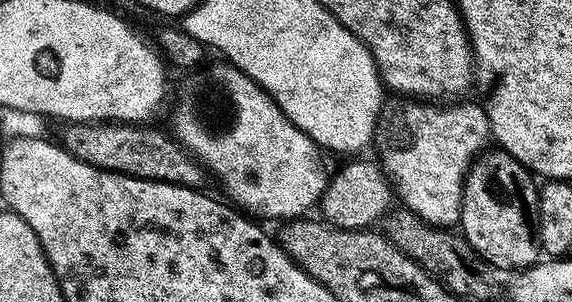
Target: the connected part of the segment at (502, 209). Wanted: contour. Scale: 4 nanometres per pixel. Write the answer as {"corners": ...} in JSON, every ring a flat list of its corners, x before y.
{"corners":[[487,149,475,159,466,175,462,190,462,217,460,234,472,245,472,249,499,272,521,273,527,267,533,267,540,259,538,245,538,188,535,176,516,157,501,149]]}

